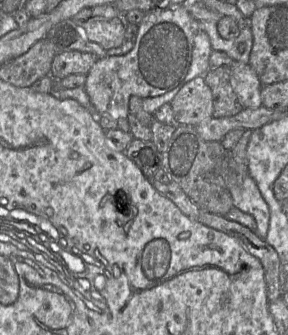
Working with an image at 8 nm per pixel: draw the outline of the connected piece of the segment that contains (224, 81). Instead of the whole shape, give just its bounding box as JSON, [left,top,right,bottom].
[204,66,244,117]

